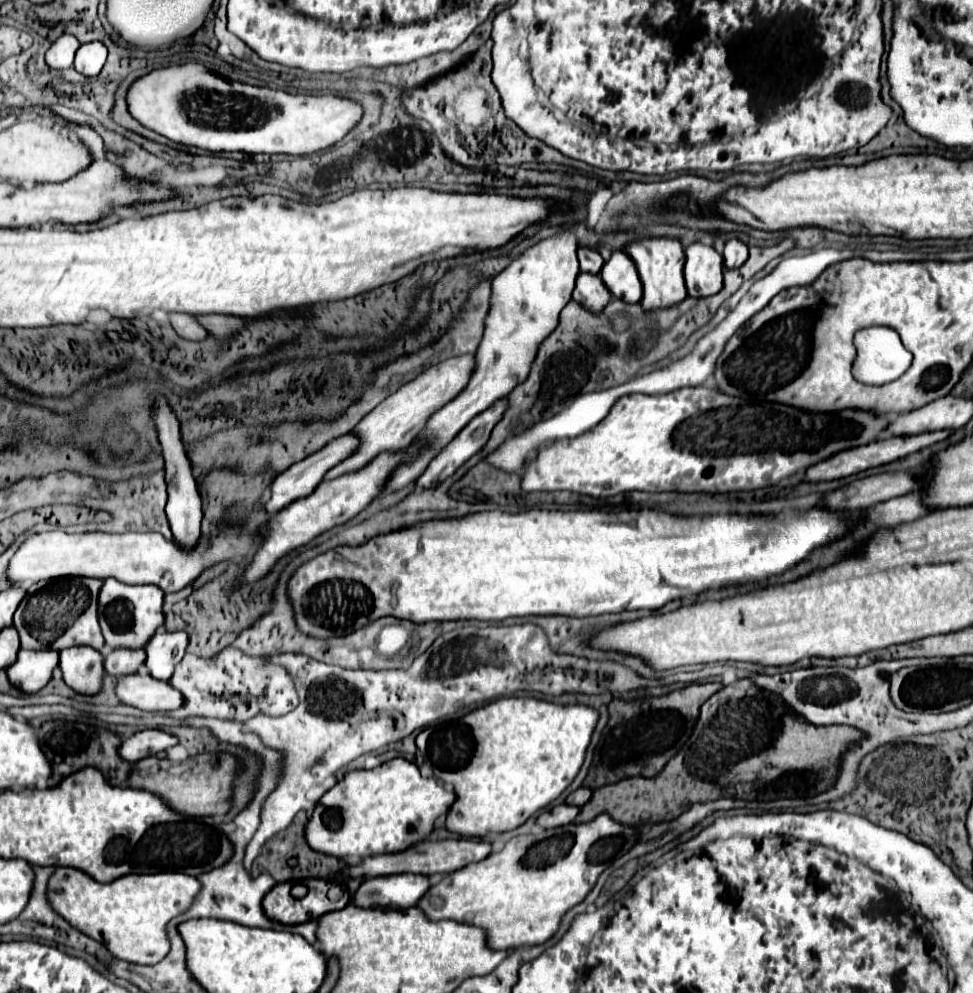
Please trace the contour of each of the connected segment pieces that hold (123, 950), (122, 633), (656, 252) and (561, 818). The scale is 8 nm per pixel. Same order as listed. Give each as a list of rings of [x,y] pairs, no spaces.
[[[56,868],[56,872],[50,878],[48,886],[48,898],[58,914],[66,918],[72,926],[78,926],[84,934],[90,938],[102,942],[116,958],[134,962],[134,964],[158,964],[168,952],[170,952],[170,940],[168,940],[168,922],[180,914],[184,914],[200,894],[202,884],[198,878],[180,874],[180,872],[160,872],[160,874],[128,874],[118,878],[118,882],[102,884],[96,882],[90,874],[78,870],[78,868]]]
[[[116,578],[104,580],[100,588],[100,626],[110,648],[128,646],[128,648],[144,648],[148,638],[156,632],[158,626],[164,624],[162,614],[162,590],[158,586],[126,586]]]
[[[646,238],[626,244],[626,254],[634,260],[644,294],[642,294],[642,306],[646,310],[652,308],[666,308],[682,302],[686,298],[686,284],[684,284],[684,248],[680,240],[676,238]]]
[[[560,804],[560,806],[554,806],[552,810],[546,810],[540,814],[538,818],[538,824],[546,826],[546,828],[552,828],[552,826],[564,826],[564,824],[570,824],[576,820],[580,808],[578,806],[568,806],[568,804]]]

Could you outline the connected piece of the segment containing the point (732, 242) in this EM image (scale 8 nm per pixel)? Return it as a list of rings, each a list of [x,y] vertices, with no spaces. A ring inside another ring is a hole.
[[[730,238],[724,246],[722,256],[724,256],[724,266],[726,268],[740,268],[748,258],[748,246],[738,238]]]

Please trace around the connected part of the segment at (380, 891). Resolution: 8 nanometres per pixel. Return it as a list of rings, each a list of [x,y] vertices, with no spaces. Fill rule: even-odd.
[[[392,874],[376,876],[362,882],[354,896],[356,906],[382,906],[382,908],[406,908],[416,906],[428,892],[430,882],[422,874]]]

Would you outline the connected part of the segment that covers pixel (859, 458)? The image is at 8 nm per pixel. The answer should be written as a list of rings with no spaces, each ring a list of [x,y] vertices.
[[[938,430],[938,432],[924,432],[924,434],[910,434],[910,436],[892,436],[892,438],[880,438],[878,442],[872,442],[870,446],[858,446],[858,450],[844,450],[842,454],[836,454],[834,458],[830,458],[830,462],[820,462],[818,466],[812,466],[810,470],[806,470],[804,480],[808,482],[820,482],[820,480],[836,480],[836,478],[846,478],[850,474],[858,474],[862,470],[874,468],[874,466],[882,466],[894,460],[900,460],[908,454],[914,454],[926,446],[932,446],[936,442],[946,440],[948,436],[952,436],[952,430]]]

